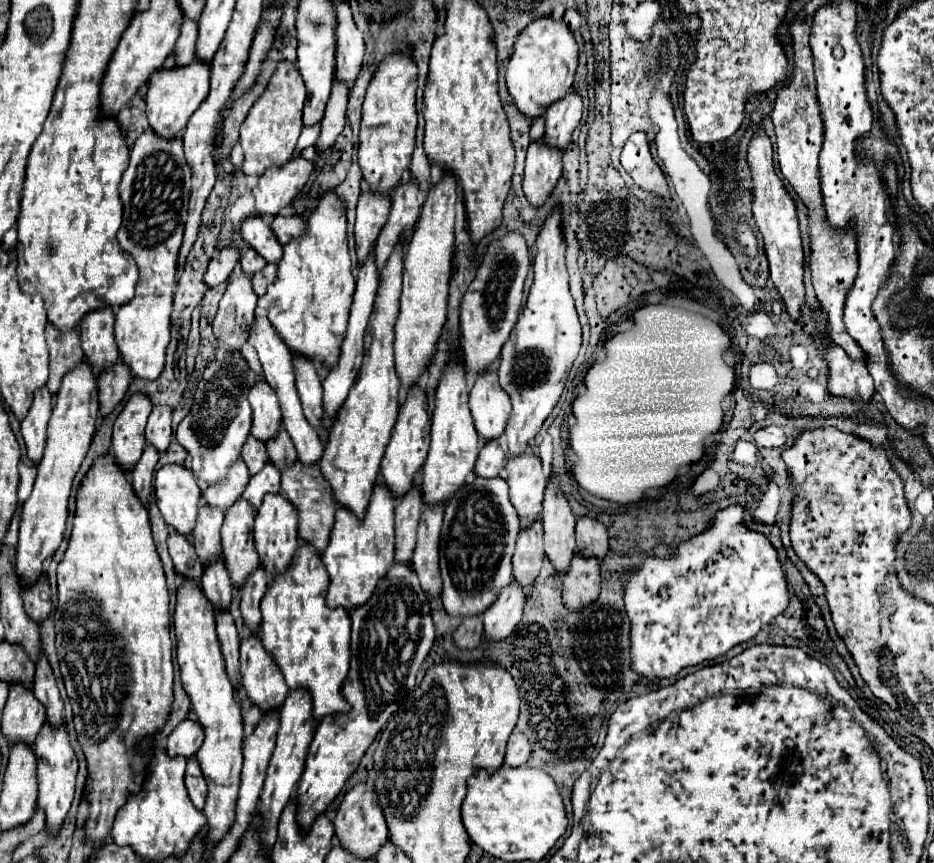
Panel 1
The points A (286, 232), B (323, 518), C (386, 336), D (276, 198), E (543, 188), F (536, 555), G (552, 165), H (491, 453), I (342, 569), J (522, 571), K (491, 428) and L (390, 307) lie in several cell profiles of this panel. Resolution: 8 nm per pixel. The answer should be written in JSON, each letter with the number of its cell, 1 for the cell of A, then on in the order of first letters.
{"A":1,"B":2,"C":3,"D":4,"E":5,"F":6,"G":5,"H":7,"I":8,"J":6,"K":9,"L":3}

